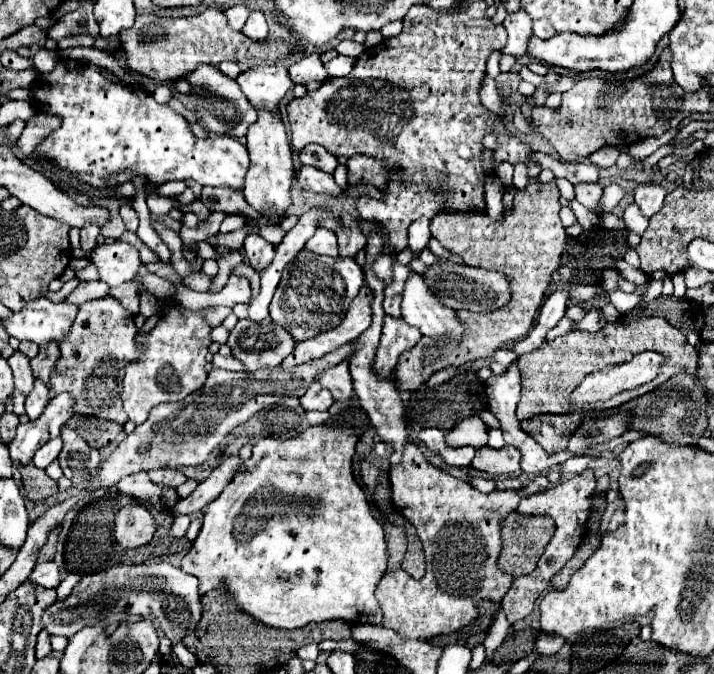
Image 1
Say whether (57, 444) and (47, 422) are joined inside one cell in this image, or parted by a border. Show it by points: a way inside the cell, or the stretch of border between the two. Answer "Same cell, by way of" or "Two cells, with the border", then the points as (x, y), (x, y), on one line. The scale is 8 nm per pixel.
Two cells, with the border (32, 462), (36, 451), (44, 443), (59, 436)

